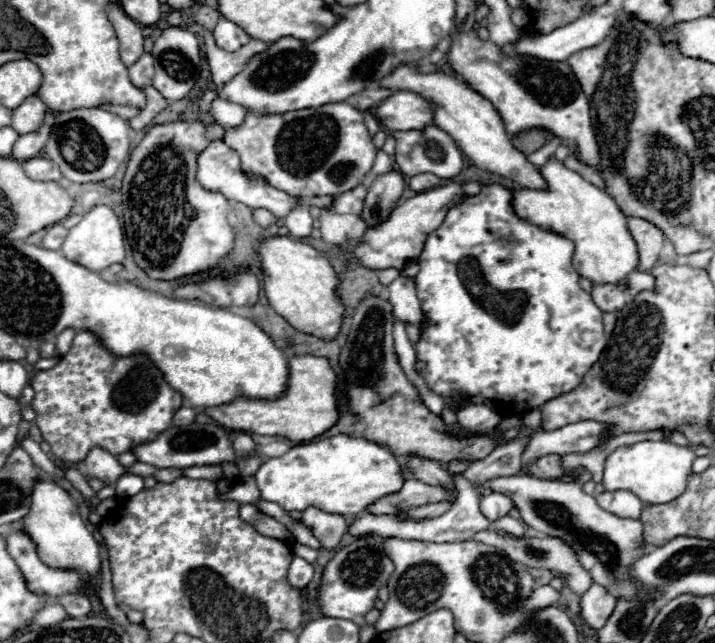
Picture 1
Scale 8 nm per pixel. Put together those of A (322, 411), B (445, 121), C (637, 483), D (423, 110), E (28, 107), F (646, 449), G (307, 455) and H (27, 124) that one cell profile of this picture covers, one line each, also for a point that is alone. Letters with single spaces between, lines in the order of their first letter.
A
B
C F
D
E H
G

